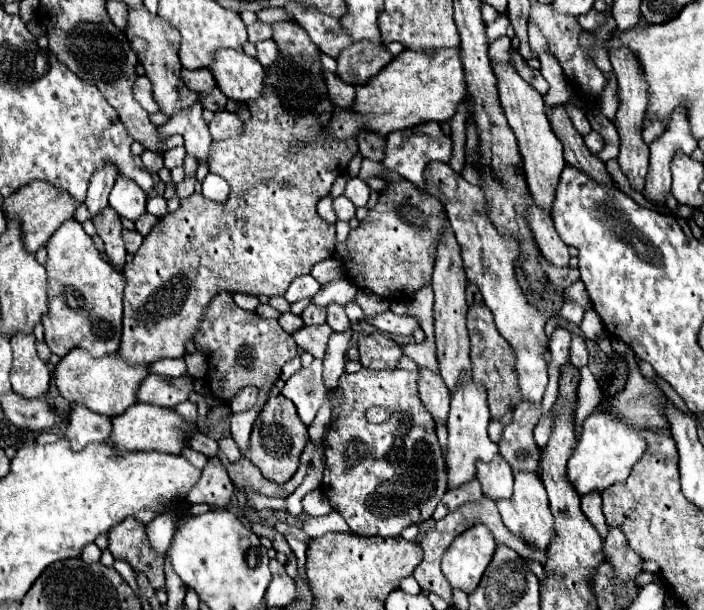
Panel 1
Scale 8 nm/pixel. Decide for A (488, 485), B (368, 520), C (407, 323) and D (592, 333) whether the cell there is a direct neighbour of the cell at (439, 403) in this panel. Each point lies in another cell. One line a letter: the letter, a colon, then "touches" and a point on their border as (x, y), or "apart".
A: apart
B: touches (421, 400)
C: apart
D: apart

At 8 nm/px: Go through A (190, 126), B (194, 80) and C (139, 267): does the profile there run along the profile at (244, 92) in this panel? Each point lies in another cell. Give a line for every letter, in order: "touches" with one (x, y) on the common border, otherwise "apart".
A: apart
B: touches (213, 76)
C: touches (260, 95)

